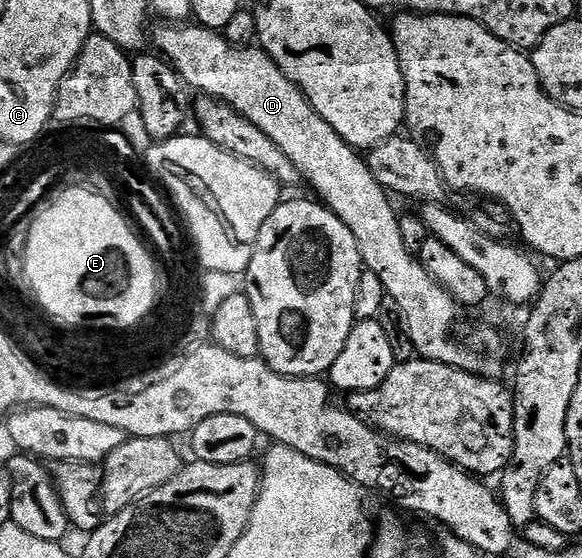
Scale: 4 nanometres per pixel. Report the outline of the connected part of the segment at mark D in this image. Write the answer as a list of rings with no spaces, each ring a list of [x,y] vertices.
[[[189,22],[184,26],[166,23],[161,28],[152,29],[151,44],[164,59],[172,64],[178,76],[185,81],[190,89],[207,96],[216,96],[224,104],[229,104],[247,122],[255,122],[291,162],[301,171],[301,179],[307,185],[310,184],[319,197],[320,203],[330,208],[338,218],[355,234],[355,242],[359,242],[361,251],[361,263],[370,272],[374,272],[383,282],[386,297],[397,303],[399,311],[405,315],[405,332],[409,335],[411,343],[417,347],[416,355],[423,360],[434,360],[447,366],[455,366],[464,372],[473,372],[476,376],[500,377],[502,374],[499,365],[493,361],[492,355],[472,347],[464,348],[457,340],[449,340],[453,332],[453,323],[457,320],[459,305],[453,295],[441,285],[441,283],[429,273],[421,264],[420,259],[414,253],[407,250],[403,242],[403,234],[399,230],[399,212],[393,209],[394,201],[390,193],[386,192],[383,185],[375,182],[375,174],[371,174],[366,157],[358,149],[352,148],[322,116],[314,110],[311,102],[279,70],[279,66],[270,58],[264,50],[257,46],[238,46],[230,44],[220,31],[211,28],[202,28],[196,23]]]

